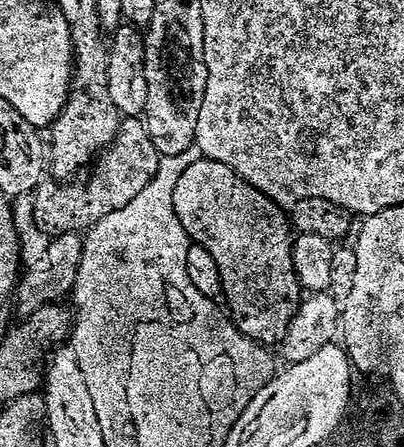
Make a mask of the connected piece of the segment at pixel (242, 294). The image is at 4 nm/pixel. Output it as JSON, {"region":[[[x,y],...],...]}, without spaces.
{"region":[[[206,159],[189,163],[189,167],[181,171],[181,179],[177,179],[173,187],[173,207],[188,238],[194,244],[205,247],[205,251],[209,251],[217,262],[223,288],[221,297],[227,300],[225,309],[231,322],[251,341],[258,341],[264,347],[279,343],[301,302],[301,288],[291,265],[293,233],[289,228],[288,214],[248,181],[225,167],[225,163]]]}

